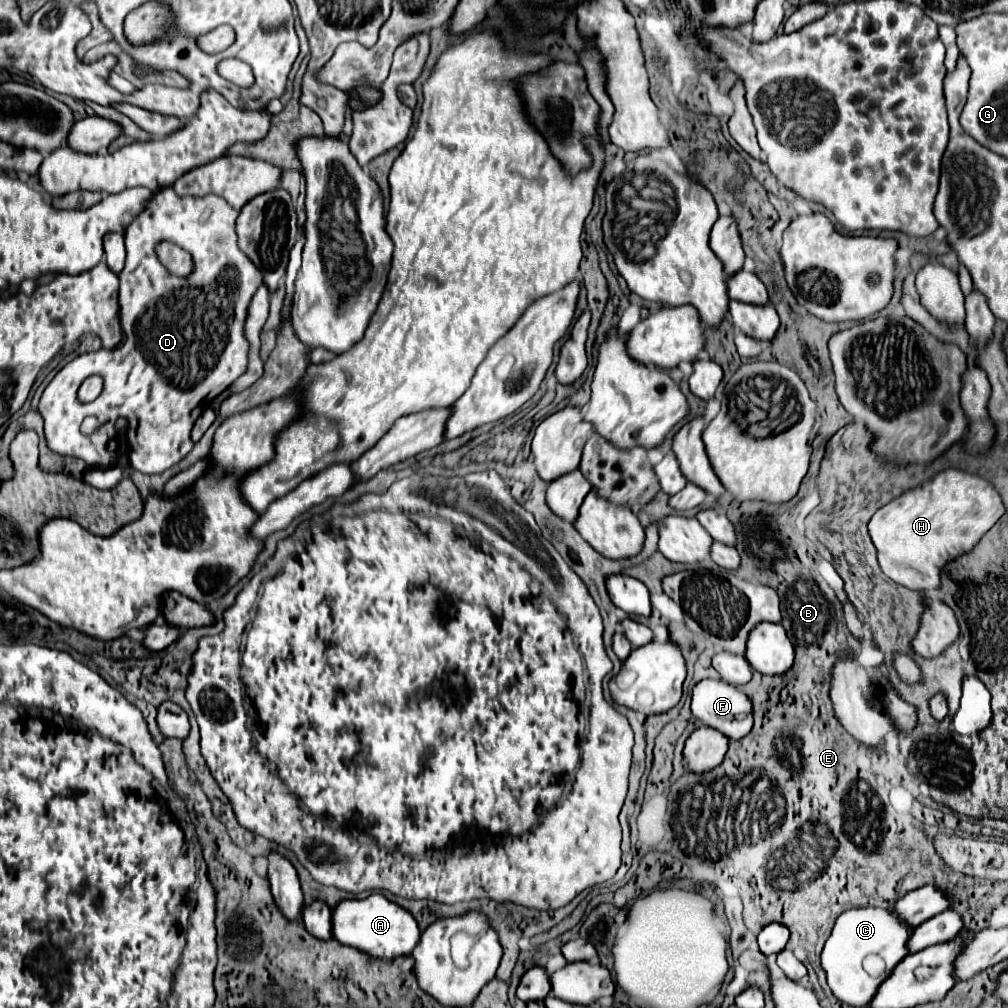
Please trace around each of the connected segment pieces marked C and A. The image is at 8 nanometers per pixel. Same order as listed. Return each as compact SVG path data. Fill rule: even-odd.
M853 908L843 912L831 936L825 942L821 952L821 966L827 974L827 984L833 996L849 1006L867 1006L869 1000L875 996L879 984L891 974L891 970L907 956L905 942L911 934L911 928L899 922L891 910L885 908ZM869 954L879 954L885 960L885 974L873 978L863 968L863 958Z
M371 894L361 900L343 900L333 912L333 938L343 946L351 946L359 952L365 952L377 960L393 960L399 956L409 956L419 944L421 930L405 908L387 900L381 894Z

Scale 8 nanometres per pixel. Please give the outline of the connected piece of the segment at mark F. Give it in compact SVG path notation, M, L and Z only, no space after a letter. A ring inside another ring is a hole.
M701 680L693 688L693 698L691 698L691 714L701 720L705 726L711 726L719 732L723 732L731 740L743 738L751 726L753 726L753 716L751 716L751 700L733 684L727 684L723 680Z

